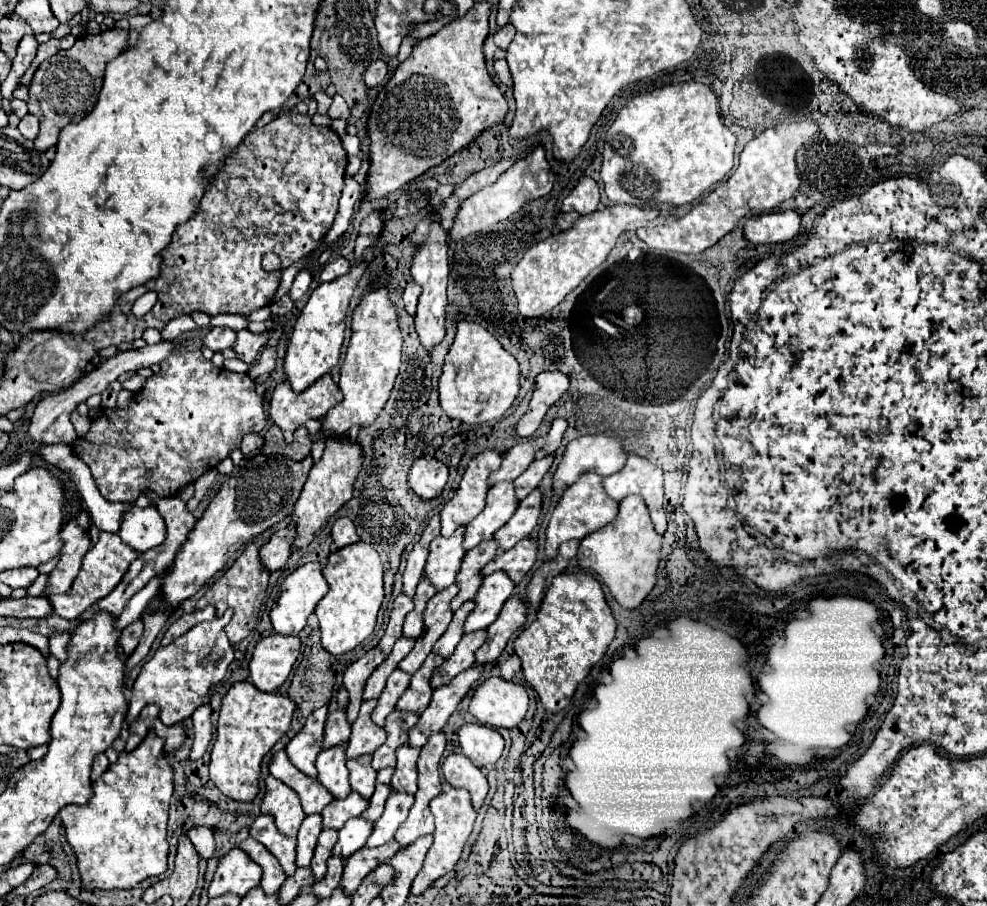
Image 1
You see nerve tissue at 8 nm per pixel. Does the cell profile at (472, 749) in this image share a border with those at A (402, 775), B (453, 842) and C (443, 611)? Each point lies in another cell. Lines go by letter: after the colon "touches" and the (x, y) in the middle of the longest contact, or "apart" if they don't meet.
A: apart
B: apart
C: apart

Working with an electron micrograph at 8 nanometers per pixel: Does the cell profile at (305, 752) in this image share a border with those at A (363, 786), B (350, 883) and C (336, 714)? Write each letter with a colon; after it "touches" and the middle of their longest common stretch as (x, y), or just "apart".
A: apart
B: apart
C: touches (324, 726)

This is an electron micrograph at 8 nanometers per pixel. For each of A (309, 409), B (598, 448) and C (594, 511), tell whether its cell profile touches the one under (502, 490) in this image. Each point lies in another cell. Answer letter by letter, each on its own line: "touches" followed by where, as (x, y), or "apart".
A: apart
B: apart
C: apart

